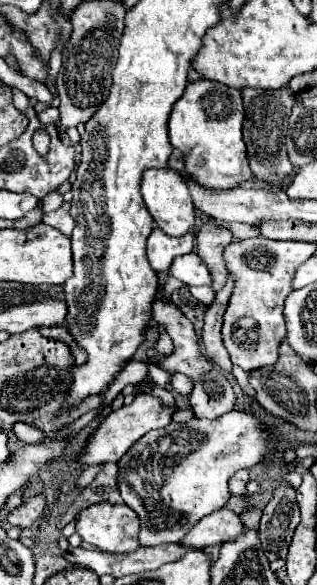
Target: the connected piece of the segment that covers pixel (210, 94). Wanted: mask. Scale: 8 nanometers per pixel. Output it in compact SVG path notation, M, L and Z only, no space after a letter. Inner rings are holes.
M190 81L184 95L174 103L168 121L170 143L184 153L184 175L206 189L234 189L252 181L246 145L242 141L244 107L240 89L232 89L218 81Z

